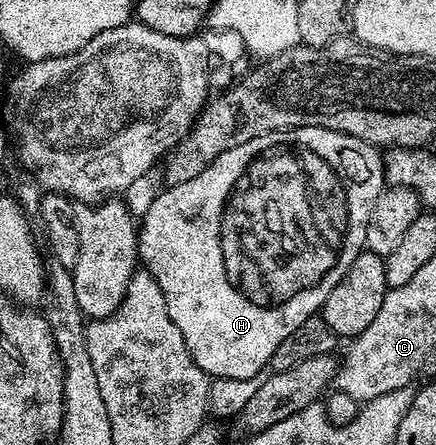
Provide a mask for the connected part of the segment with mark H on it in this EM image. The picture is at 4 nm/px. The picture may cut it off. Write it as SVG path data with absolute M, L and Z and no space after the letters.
M299 127L271 131L267 135L259 135L259 139L251 139L251 143L231 147L231 151L223 151L219 159L199 171L195 179L187 179L187 183L170 185L158 192L151 209L145 217L140 218L136 230L137 256L140 264L145 264L142 265L144 272L150 273L155 283L159 283L159 291L167 303L167 315L171 315L171 323L179 327L179 335L183 335L183 343L187 343L191 359L199 363L204 373L213 379L251 379L268 366L271 355L275 355L275 347L279 347L279 343L283 343L283 339L287 339L295 327L320 314L327 295L339 287L351 263L355 263L355 259L365 249L367 223L371 219L375 199L379 199L386 188L385 162L378 146L323 127Z

